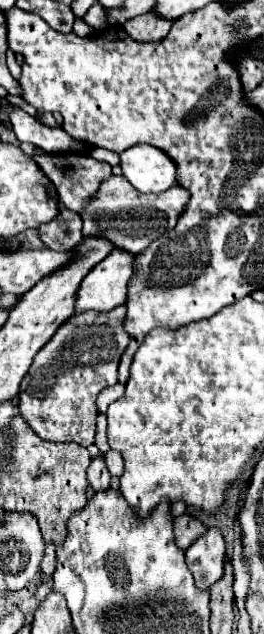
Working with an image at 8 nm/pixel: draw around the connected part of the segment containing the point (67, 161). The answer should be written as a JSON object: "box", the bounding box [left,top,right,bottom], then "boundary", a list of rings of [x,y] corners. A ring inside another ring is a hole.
{"box":[20,144,112,210],"boundary":[[[20,144],[22,152],[36,160],[36,164],[42,168],[42,171],[50,181],[58,188],[58,196],[60,200],[66,204],[68,210],[82,210],[84,204],[90,200],[92,192],[98,190],[100,182],[112,176],[112,166],[106,162],[98,162],[88,154],[72,154],[72,152],[64,152],[64,154],[38,154],[34,144]]]}

